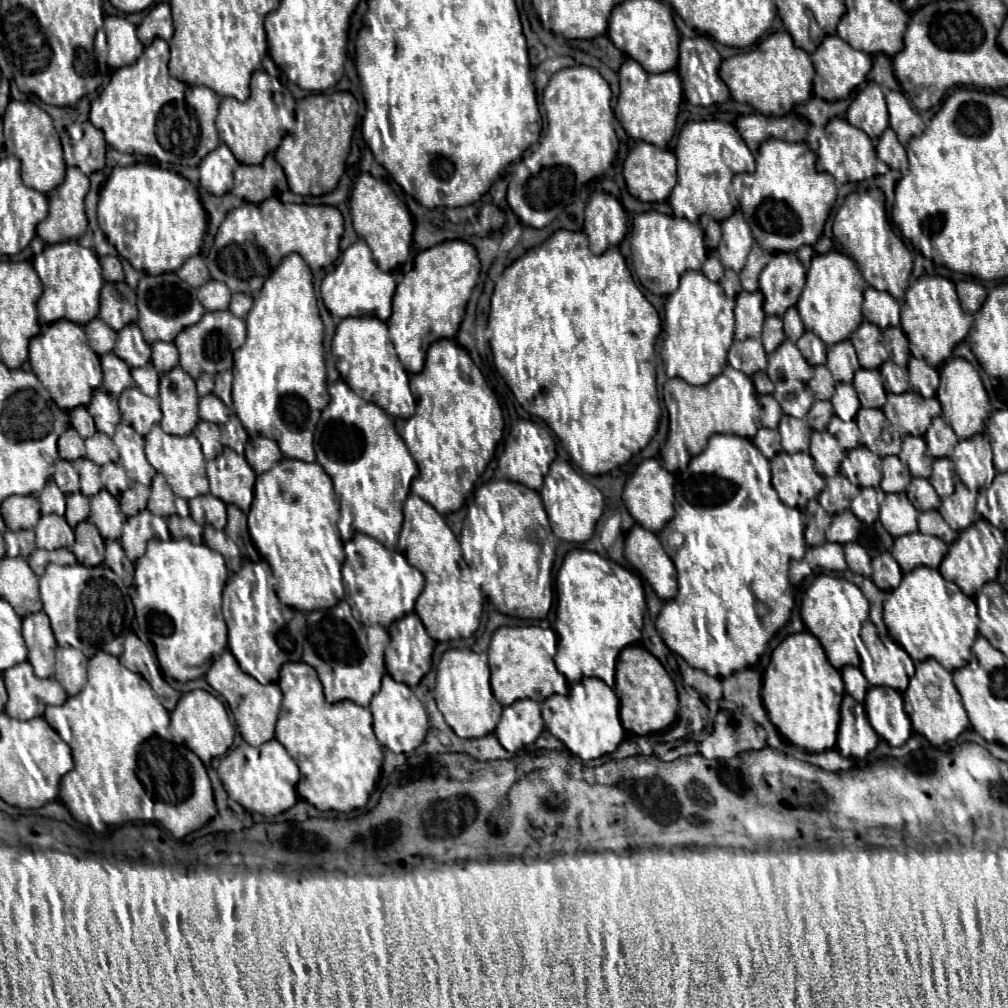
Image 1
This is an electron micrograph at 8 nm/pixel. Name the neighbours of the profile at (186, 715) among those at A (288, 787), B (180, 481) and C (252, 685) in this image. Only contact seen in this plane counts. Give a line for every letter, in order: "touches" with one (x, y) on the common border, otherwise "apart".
A: touches (228, 750)
B: apart
C: touches (228, 711)

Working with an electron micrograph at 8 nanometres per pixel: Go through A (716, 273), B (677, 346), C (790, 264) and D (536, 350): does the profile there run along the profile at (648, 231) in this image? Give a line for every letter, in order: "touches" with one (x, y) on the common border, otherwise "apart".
A: touches (704, 261)
B: touches (680, 278)
C: apart
D: touches (635, 278)

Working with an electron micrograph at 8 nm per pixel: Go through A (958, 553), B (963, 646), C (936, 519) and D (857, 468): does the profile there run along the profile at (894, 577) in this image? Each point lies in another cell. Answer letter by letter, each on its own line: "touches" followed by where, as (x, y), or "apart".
A: apart
B: touches (897, 585)
C: apart
D: apart

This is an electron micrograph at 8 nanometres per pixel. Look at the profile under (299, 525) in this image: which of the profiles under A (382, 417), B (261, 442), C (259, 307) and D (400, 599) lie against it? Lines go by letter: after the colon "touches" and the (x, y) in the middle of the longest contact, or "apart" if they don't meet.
A: touches (337, 500)
B: touches (271, 467)
C: touches (299, 459)
D: touches (346, 583)

